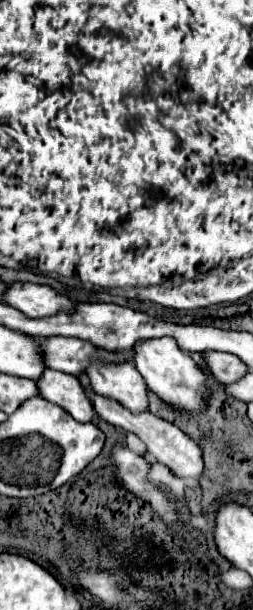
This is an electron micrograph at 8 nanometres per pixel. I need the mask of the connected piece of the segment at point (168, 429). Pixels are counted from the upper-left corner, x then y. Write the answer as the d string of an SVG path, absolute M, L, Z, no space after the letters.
M78 376L78 380L80 380L80 384L82 384L82 388L84 388L86 396L88 396L88 400L92 402L96 414L98 414L102 420L106 420L106 422L112 424L112 426L122 428L124 432L136 434L136 436L146 444L148 454L150 454L156 462L160 462L162 466L166 466L168 470L172 470L178 478L200 482L202 472L204 472L204 458L202 458L202 450L200 450L200 446L198 446L196 440L192 440L190 436L186 436L178 426L174 426L174 424L170 424L170 422L154 416L154 414L148 412L148 410L134 414L134 412L130 412L128 408L122 408L122 404L118 404L116 400L110 400L110 398L106 398L106 396L98 396L98 394L90 388L88 376Z

